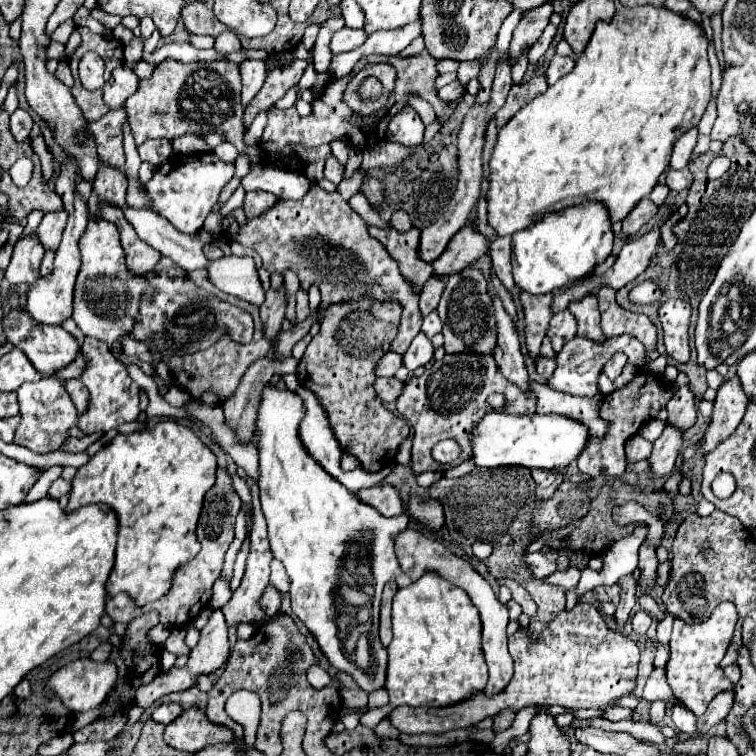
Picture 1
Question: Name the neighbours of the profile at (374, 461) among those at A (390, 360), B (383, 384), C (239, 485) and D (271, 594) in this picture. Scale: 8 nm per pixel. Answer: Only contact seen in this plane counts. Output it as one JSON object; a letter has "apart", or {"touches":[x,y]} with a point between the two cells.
{"A":{"touches":[378,363]},"B":{"touches":[376,392]},"C":"apart","D":"apart"}

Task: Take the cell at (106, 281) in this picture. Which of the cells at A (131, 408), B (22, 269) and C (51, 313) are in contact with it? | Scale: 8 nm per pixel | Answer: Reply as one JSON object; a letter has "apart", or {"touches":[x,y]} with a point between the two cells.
{"A":{"touches":[104,343]},"B":"apart","C":{"touches":[79,266]}}

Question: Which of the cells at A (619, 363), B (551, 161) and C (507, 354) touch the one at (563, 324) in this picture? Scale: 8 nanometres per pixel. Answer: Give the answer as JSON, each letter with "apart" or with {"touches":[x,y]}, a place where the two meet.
{"A":"apart","B":"apart","C":"apart"}

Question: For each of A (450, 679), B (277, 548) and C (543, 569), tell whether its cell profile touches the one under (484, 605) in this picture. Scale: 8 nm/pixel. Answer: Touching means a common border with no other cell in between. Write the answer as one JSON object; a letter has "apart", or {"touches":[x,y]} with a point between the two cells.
{"A":{"touches":[477,614]},"B":{"touches":[395,551]},"C":"apart"}

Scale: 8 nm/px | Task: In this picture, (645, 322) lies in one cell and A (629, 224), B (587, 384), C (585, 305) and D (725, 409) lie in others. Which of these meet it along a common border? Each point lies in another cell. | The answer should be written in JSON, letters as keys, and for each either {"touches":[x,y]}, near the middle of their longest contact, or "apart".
{"A":"apart","B":{"touches":[634,337]},"C":{"touches":[599,316]},"D":"apart"}

